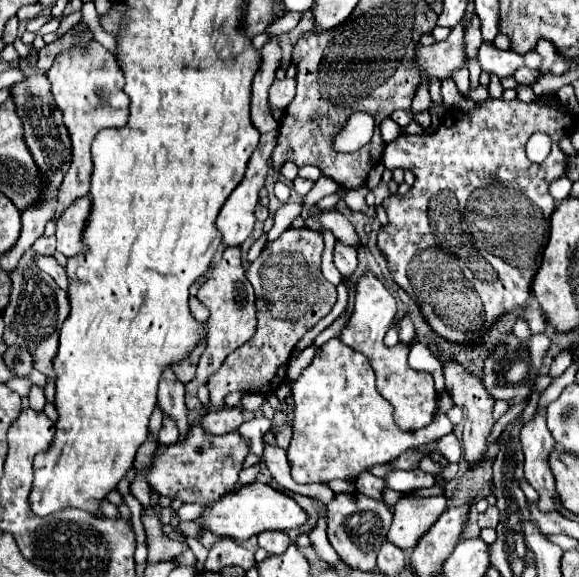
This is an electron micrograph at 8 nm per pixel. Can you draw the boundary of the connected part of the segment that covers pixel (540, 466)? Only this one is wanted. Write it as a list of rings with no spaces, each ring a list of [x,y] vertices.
[[[540,409],[538,415],[526,423],[520,431],[522,451],[524,451],[524,473],[526,481],[538,491],[538,509],[542,513],[556,511],[560,513],[558,501],[556,501],[556,485],[554,475],[548,467],[548,455],[554,447],[554,439],[546,429],[546,409]]]

